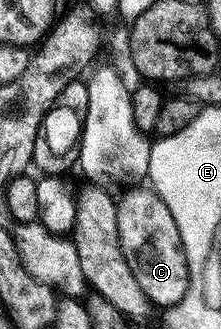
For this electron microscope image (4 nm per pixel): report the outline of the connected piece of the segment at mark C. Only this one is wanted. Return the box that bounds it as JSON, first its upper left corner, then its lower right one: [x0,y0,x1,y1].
[117,186,191,310]

